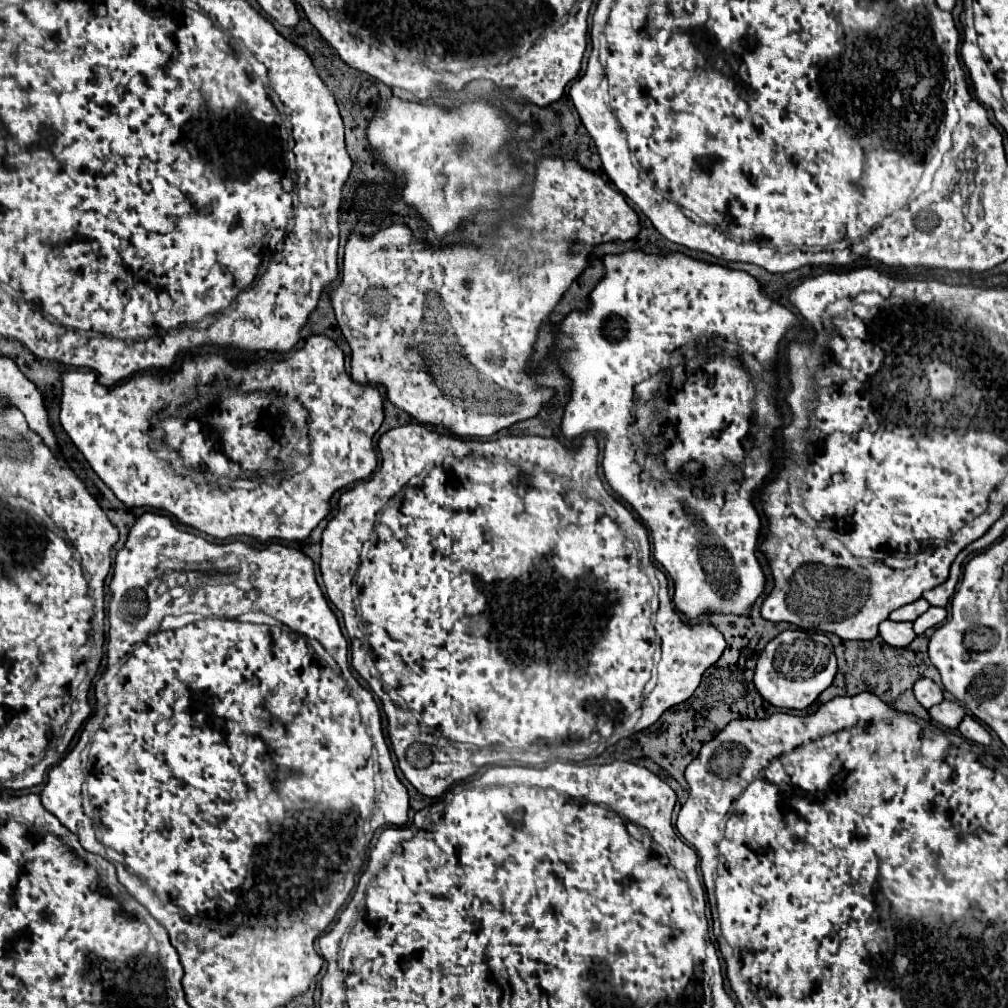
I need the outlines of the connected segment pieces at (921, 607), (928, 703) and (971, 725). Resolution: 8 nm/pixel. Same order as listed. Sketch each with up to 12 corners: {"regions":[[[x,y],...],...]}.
{"regions":[[[923,598],[891,612],[893,622],[915,622],[929,610]],[[929,678],[915,684],[923,708],[943,702],[943,690]],[[965,716],[959,732],[983,746],[991,744],[989,734],[973,716]]]}

